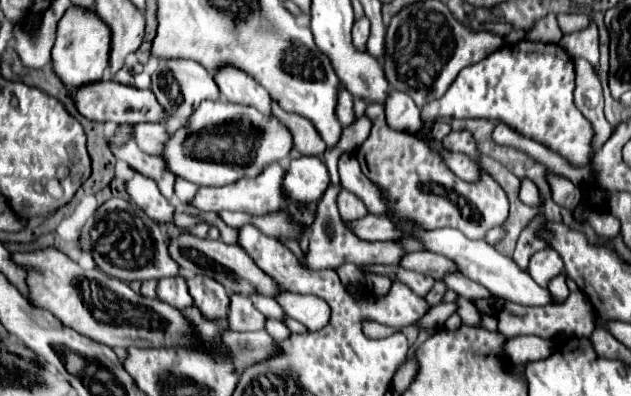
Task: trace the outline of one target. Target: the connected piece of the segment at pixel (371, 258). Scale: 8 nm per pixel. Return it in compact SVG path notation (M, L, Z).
M330 186L322 194L314 219L316 228L312 228L312 232L310 232L310 246L308 246L306 256L300 260L300 264L306 266L308 270L338 268L340 264L346 264L346 262L352 262L358 266L362 266L362 264L400 264L402 256L406 254L406 250L400 242L364 242L346 230L346 226L342 224L342 218L338 214L338 208L336 208L338 192L340 192L340 186Z

